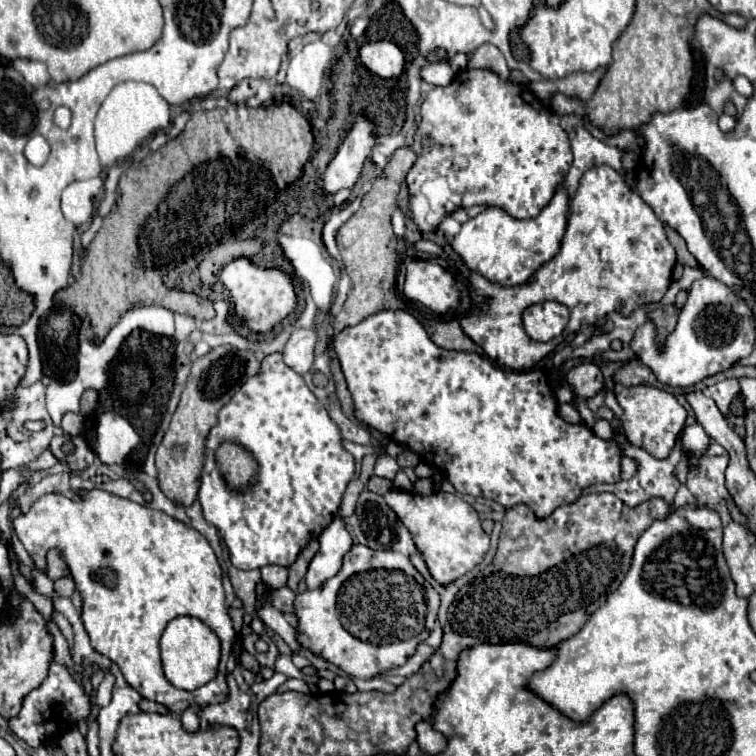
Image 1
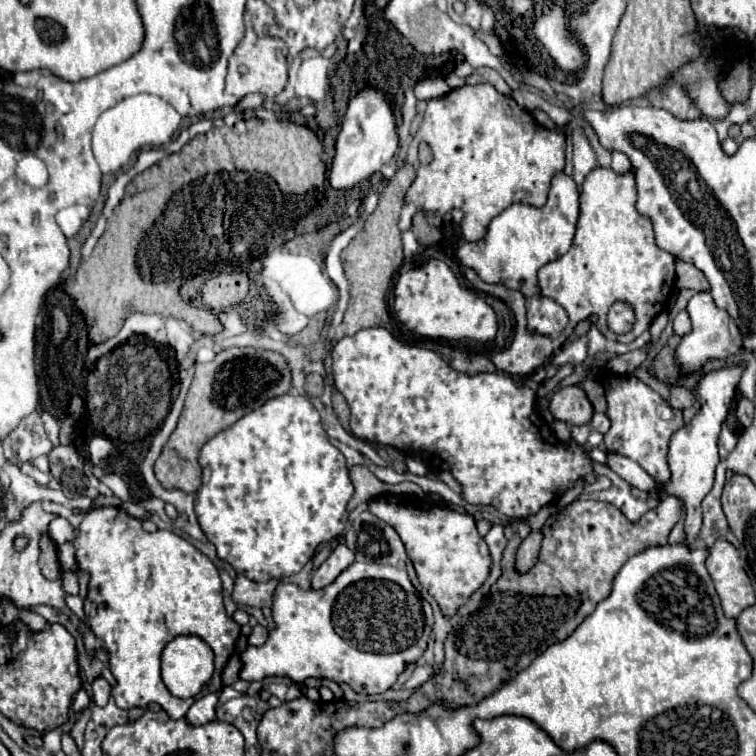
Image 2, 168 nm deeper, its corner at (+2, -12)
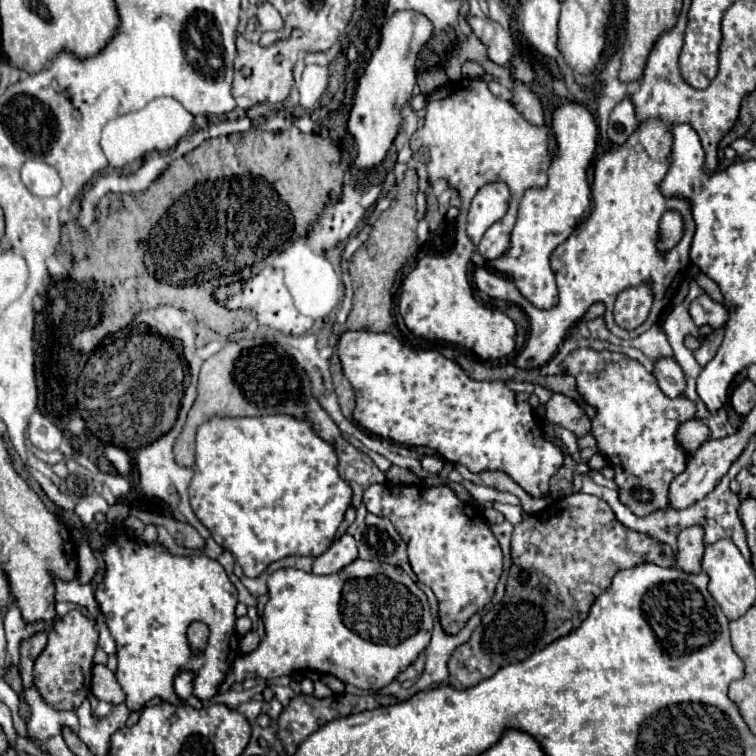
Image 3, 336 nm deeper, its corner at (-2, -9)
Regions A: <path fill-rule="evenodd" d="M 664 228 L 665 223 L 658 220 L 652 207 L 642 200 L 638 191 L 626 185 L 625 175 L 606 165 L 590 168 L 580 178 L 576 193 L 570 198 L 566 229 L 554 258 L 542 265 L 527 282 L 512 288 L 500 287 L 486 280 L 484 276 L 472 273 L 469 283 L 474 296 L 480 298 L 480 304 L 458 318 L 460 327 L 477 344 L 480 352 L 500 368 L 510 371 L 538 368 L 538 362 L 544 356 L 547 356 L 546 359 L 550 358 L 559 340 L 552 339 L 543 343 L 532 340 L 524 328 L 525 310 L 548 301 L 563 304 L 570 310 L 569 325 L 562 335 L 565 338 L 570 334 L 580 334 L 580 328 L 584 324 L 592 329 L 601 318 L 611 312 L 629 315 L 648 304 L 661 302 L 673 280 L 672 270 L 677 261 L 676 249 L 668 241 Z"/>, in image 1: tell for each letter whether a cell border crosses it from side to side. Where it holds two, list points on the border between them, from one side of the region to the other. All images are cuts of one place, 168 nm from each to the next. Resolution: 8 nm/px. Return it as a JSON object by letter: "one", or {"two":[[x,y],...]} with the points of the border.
{"A":"one"}

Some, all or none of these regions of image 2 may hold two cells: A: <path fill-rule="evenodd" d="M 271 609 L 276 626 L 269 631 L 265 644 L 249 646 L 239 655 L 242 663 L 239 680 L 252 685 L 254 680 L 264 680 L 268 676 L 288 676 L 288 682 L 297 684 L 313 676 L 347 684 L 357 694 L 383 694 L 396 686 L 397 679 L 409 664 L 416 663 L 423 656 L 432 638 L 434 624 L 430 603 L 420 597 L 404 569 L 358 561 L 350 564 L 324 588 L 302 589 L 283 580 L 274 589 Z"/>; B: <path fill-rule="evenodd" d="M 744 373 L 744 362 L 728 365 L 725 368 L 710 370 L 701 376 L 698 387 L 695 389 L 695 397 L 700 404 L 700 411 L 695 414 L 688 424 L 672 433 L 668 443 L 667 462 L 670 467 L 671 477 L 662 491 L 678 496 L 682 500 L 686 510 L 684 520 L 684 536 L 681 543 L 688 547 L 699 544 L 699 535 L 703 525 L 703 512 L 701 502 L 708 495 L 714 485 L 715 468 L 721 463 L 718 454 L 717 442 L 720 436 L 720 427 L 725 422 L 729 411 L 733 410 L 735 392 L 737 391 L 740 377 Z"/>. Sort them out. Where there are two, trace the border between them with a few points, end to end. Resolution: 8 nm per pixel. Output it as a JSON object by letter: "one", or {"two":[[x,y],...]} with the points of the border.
{"A":"one","B":"one"}

